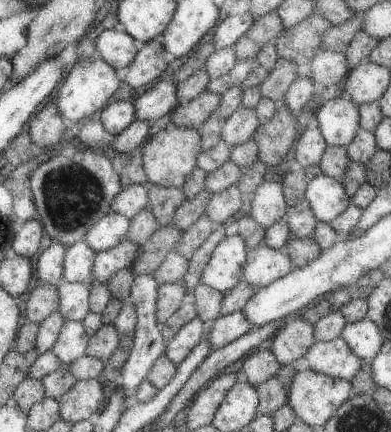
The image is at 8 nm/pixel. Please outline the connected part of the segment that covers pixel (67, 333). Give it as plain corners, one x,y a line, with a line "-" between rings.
64,320
56,341
49,349
62,364
78,359
88,345
89,337
84,333
81,320

